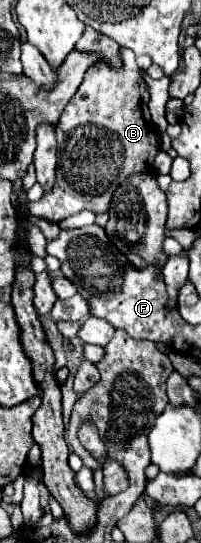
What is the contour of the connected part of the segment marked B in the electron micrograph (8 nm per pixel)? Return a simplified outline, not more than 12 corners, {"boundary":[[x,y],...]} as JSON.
{"boundary":[[133,51],[87,69],[31,215],[105,213],[159,153]]}

